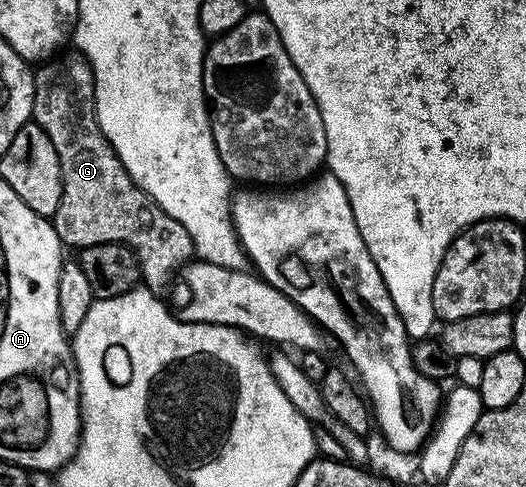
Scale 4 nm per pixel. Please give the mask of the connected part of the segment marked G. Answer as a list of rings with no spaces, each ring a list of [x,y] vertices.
[[[70,49],[67,55],[63,53],[55,54],[53,57],[45,60],[41,64],[42,68],[34,71],[34,114],[33,122],[40,125],[40,129],[44,129],[44,133],[48,133],[48,141],[52,141],[52,145],[56,149],[56,157],[60,157],[60,169],[62,170],[62,196],[60,197],[60,205],[56,209],[56,213],[52,217],[52,222],[56,233],[62,238],[63,244],[67,248],[81,249],[83,247],[91,247],[92,245],[100,245],[101,243],[123,243],[125,247],[131,247],[134,255],[138,258],[138,264],[142,270],[141,282],[145,284],[151,292],[162,293],[162,290],[169,285],[174,279],[174,274],[181,272],[186,264],[195,258],[194,242],[188,233],[188,229],[184,225],[180,225],[180,221],[176,221],[171,215],[166,215],[164,209],[160,209],[160,205],[156,203],[153,197],[140,189],[134,183],[134,178],[124,169],[124,165],[120,161],[118,154],[112,149],[112,145],[108,141],[108,137],[104,137],[104,133],[100,129],[100,125],[96,121],[96,113],[94,112],[94,74],[90,68],[89,61],[83,57],[77,50]]]

